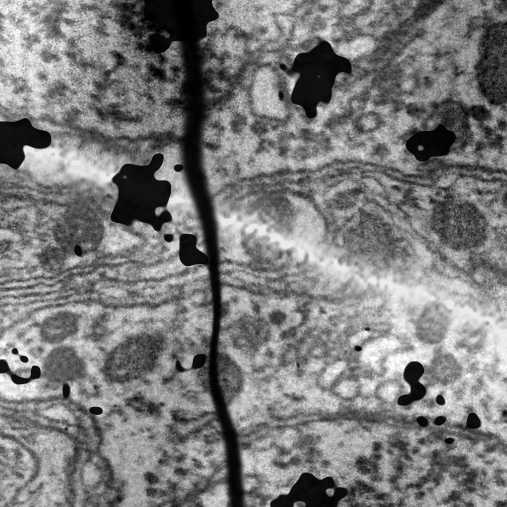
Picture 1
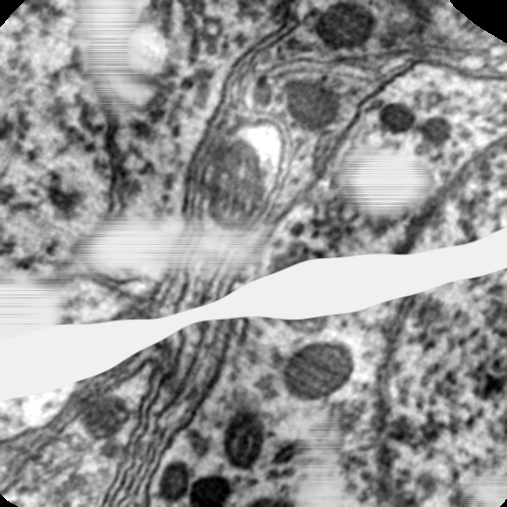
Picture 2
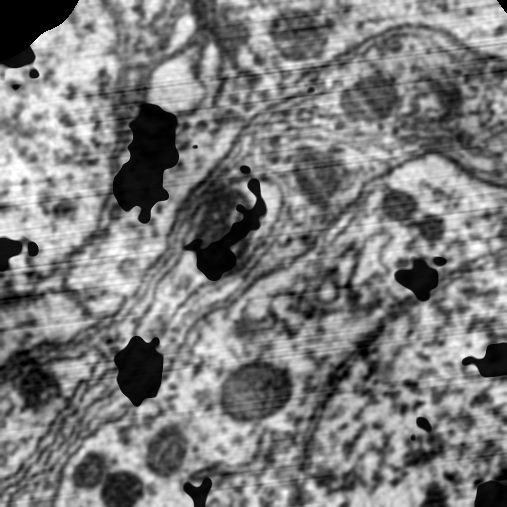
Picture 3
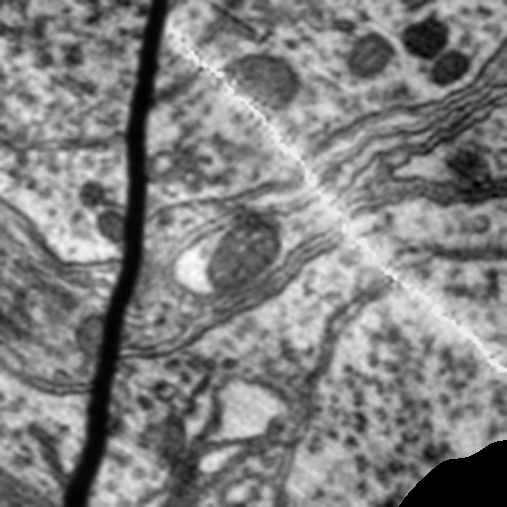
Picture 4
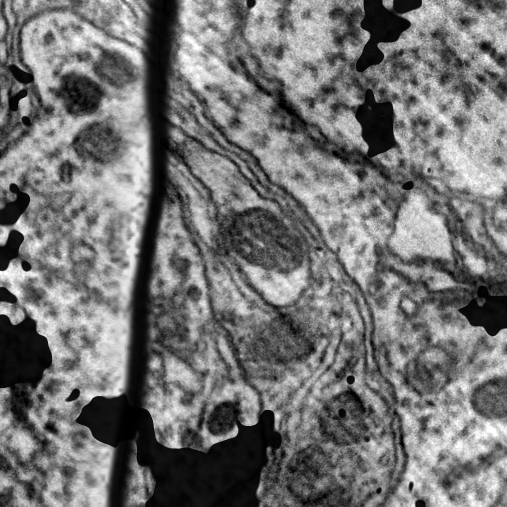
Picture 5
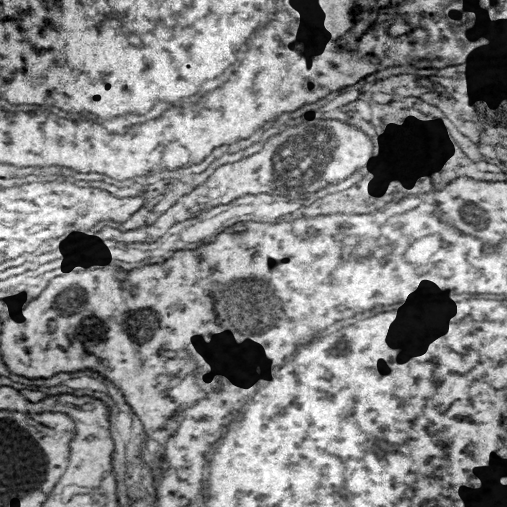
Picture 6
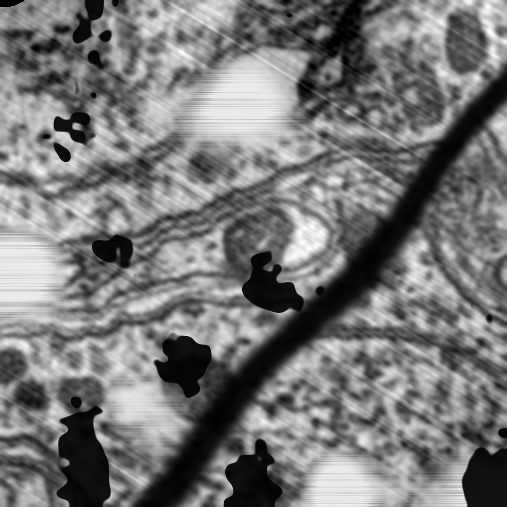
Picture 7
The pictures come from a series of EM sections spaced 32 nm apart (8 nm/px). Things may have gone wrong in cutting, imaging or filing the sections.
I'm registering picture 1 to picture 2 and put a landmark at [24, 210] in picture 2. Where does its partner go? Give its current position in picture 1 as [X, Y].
[149, 73]

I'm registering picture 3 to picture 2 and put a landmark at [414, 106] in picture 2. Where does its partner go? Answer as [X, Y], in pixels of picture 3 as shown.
[417, 197]

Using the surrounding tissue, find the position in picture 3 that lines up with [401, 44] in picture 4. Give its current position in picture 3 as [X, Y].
[141, 477]

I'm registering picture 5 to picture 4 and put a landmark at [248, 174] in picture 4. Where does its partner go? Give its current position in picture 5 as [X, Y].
[175, 243]

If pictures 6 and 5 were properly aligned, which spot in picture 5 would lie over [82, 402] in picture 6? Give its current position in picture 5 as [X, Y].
[3, 100]

